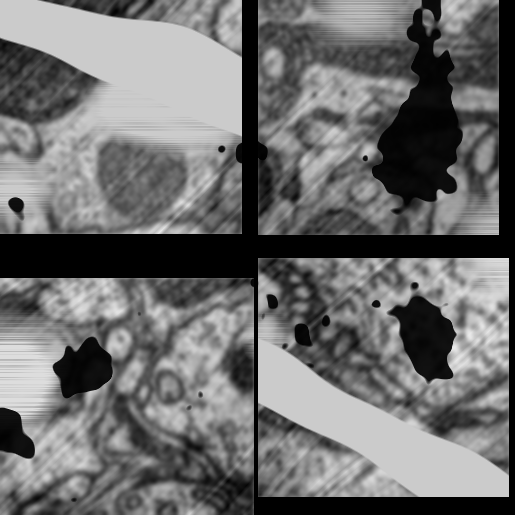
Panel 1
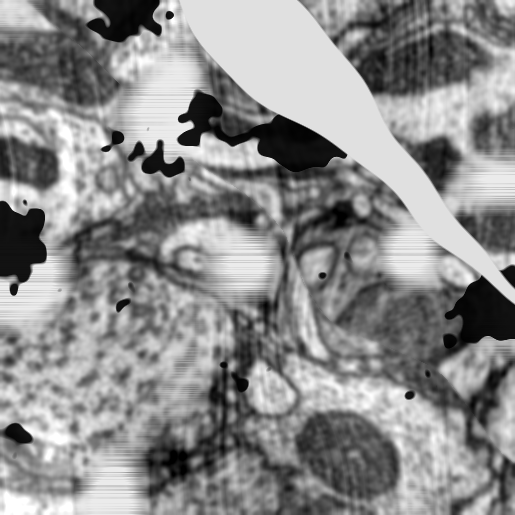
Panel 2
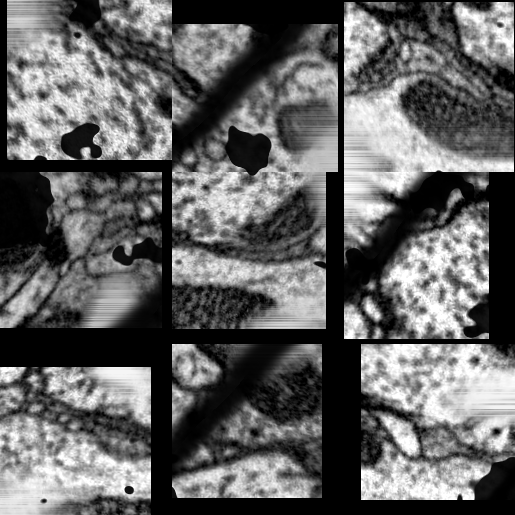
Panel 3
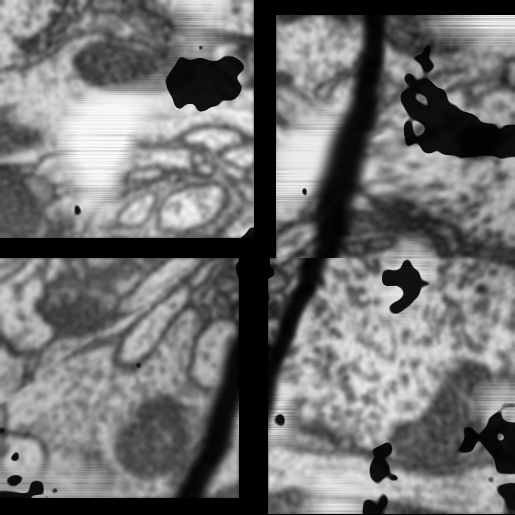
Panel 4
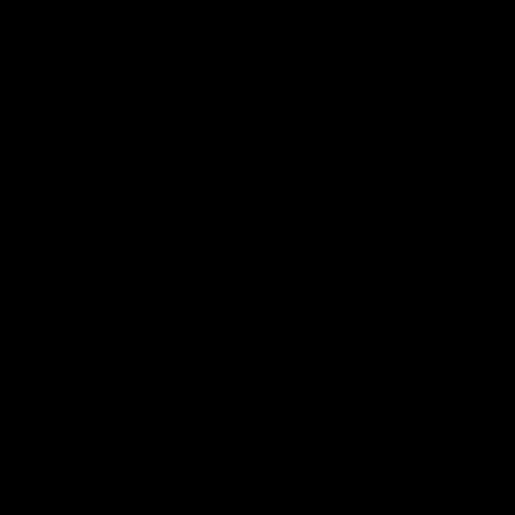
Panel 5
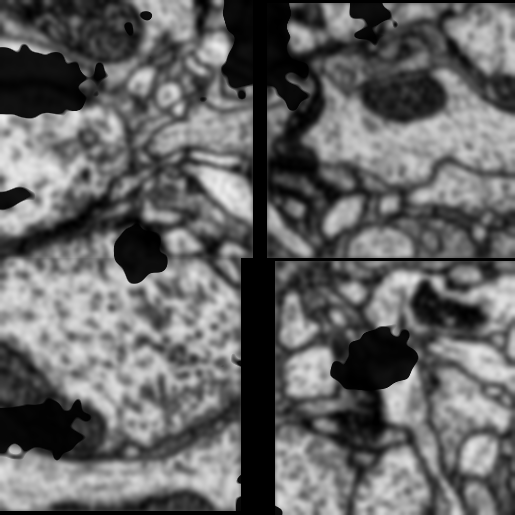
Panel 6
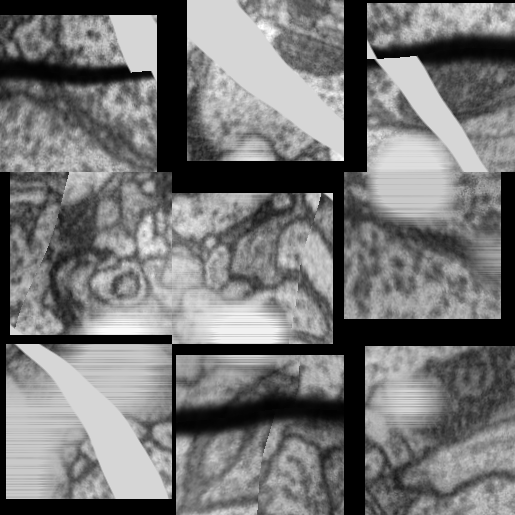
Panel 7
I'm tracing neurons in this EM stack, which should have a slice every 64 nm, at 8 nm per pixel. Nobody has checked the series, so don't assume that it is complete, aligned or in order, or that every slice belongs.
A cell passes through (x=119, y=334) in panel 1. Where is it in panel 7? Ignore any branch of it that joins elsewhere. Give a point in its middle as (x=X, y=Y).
(x=369, y=464)

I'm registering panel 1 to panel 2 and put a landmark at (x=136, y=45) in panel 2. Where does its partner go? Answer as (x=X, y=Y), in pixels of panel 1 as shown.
(x=95, y=283)

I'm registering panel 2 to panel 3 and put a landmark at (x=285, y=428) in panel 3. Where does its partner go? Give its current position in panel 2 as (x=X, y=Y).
(x=355, y=501)

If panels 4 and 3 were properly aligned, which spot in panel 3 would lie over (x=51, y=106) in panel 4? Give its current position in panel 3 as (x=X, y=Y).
(x=388, y=145)

